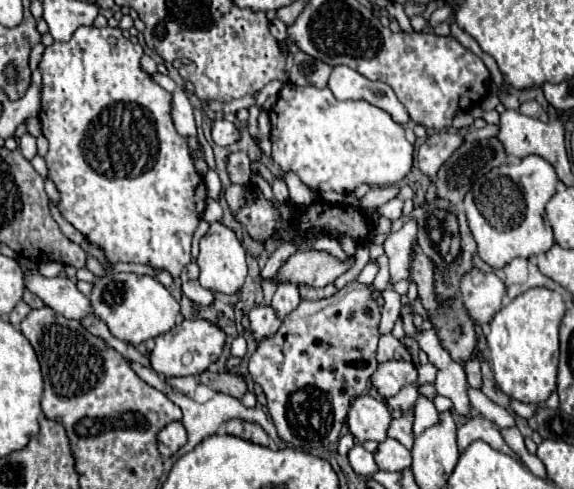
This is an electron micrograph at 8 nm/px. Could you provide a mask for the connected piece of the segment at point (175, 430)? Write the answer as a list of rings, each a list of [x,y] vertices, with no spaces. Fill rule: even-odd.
[[[172,421],[158,431],[158,451],[162,457],[176,453],[186,443],[186,429],[182,429],[180,421]]]

